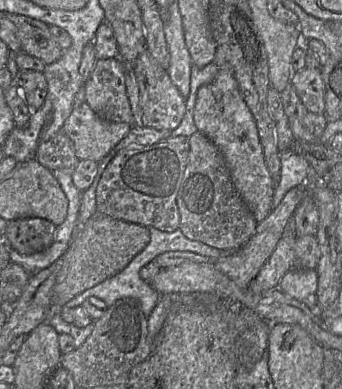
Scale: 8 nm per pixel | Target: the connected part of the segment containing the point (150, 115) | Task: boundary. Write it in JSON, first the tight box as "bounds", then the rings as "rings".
{"bounds":[134,49,186,130],"rings":[[[146,49],[135,60],[134,70],[140,92],[143,126],[157,130],[176,129],[185,115],[186,99],[171,81],[167,70],[163,69]]]}

